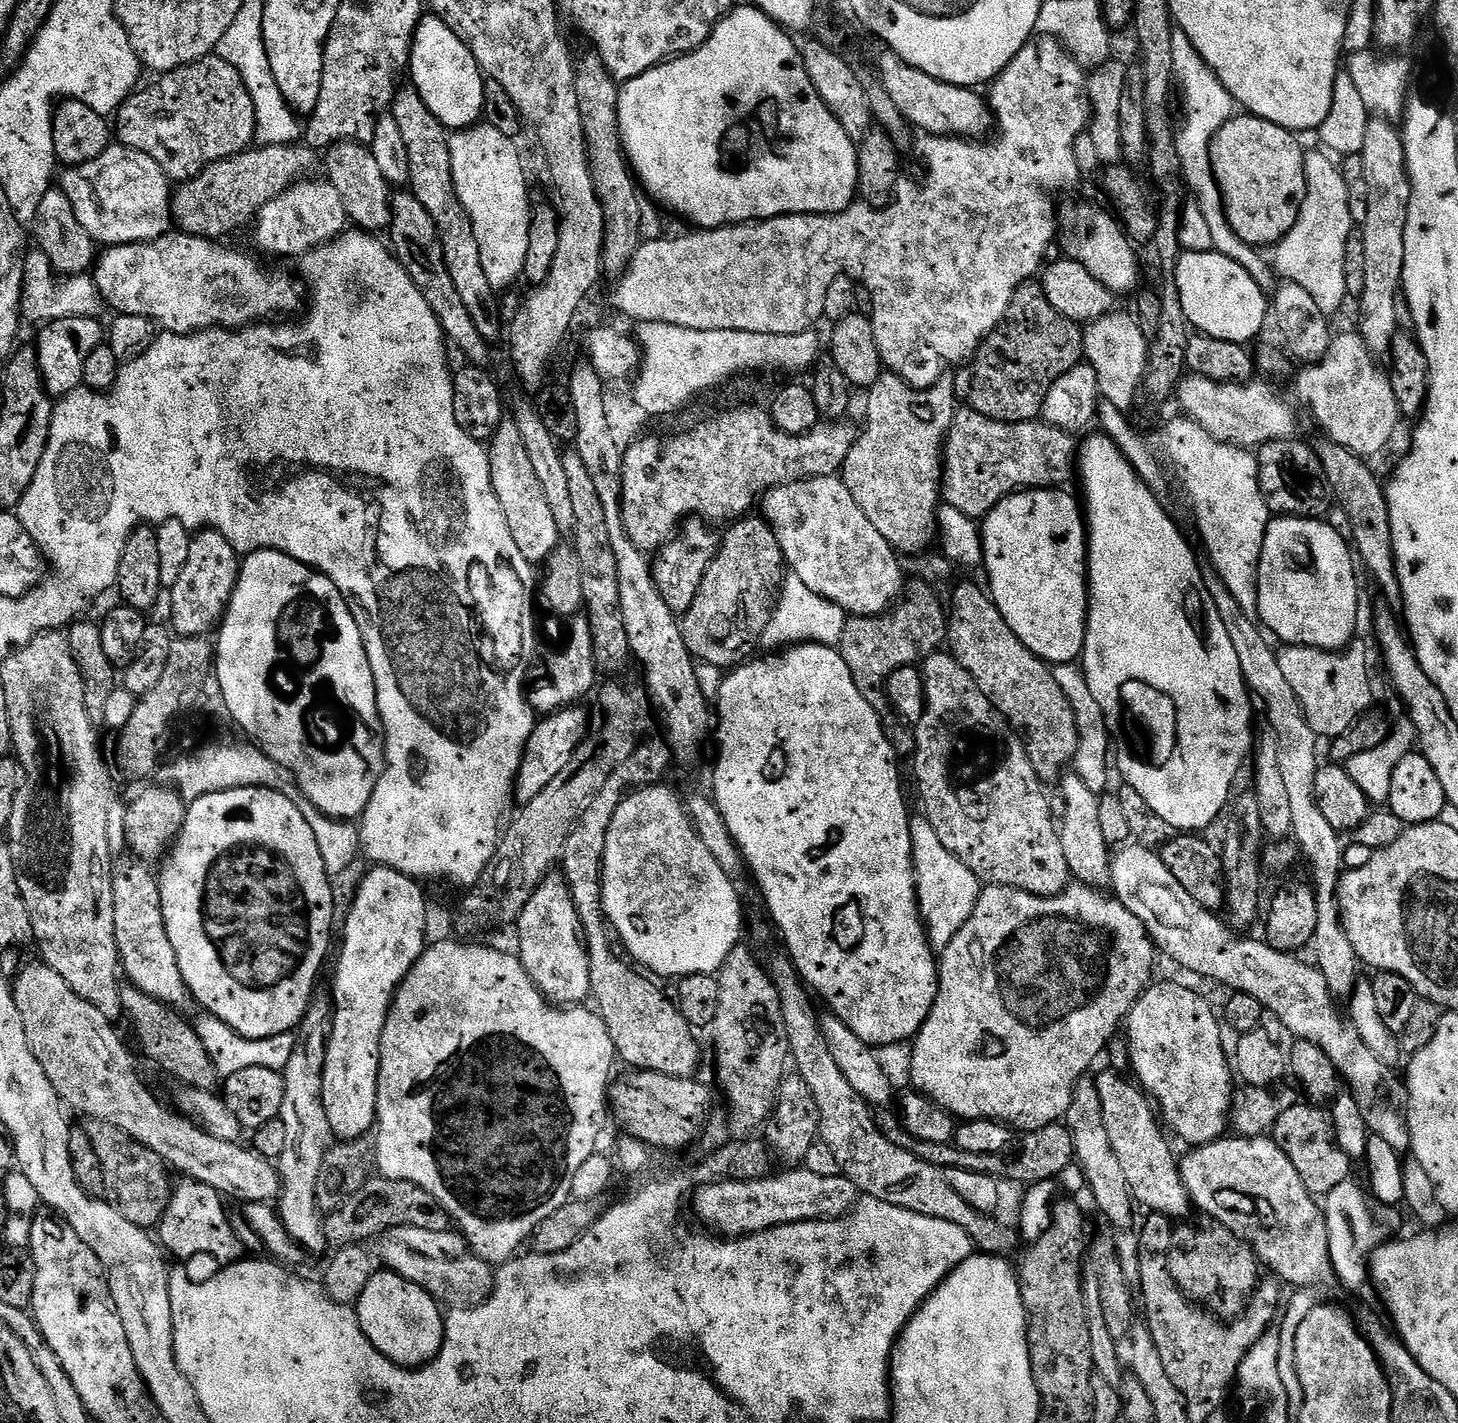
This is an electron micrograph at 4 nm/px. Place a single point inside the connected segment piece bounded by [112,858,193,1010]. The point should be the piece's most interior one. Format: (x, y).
(146, 956)

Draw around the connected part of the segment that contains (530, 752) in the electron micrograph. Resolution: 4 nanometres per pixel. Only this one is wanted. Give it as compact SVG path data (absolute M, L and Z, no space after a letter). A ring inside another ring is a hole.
M573 706L564 708L558 712L547 715L536 725L532 732L531 739L528 740L528 749L524 752L524 760L520 764L520 773L516 775L514 785L514 800L517 805L523 806L538 798L542 790L551 782L558 773L574 758L578 746L583 744L590 735L593 727L592 720L588 717L588 712L584 706ZM588 727L590 727L588 729Z

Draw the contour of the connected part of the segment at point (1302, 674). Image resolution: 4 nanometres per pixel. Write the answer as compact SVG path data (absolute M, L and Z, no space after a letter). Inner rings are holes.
M1284 646L1279 649L1282 674L1286 674L1286 682L1290 682L1290 686L1298 694L1302 710L1317 737L1335 738L1343 735L1355 727L1357 721L1373 707L1368 656L1356 647L1335 652L1299 646Z

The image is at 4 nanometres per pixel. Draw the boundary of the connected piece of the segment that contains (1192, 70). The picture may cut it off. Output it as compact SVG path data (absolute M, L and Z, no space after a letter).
M1173 31L1172 45L1174 46L1174 70L1176 71L1175 79L1178 81L1178 92L1179 95L1180 92L1184 95L1184 126L1180 126L1177 131L1176 145L1180 159L1180 175L1185 189L1196 199L1196 208L1200 211L1205 226L1208 227L1209 238L1212 239L1211 247L1224 256L1229 256L1246 271L1251 272L1266 290L1271 289L1273 269L1269 261L1267 264L1256 253L1259 251L1253 245L1236 236L1232 223L1228 221L1228 216L1224 213L1224 199L1212 169L1211 146L1214 142L1214 134L1218 134L1218 130L1222 130L1222 126L1226 126L1226 122L1232 119L1238 105L1233 100L1230 90L1222 86L1214 70L1200 57L1198 50L1194 50L1190 38L1186 38L1184 32Z

